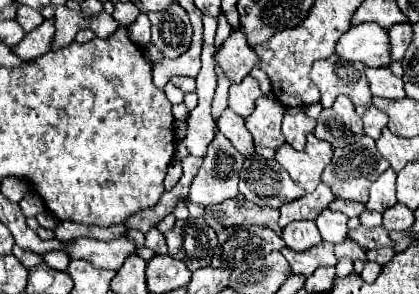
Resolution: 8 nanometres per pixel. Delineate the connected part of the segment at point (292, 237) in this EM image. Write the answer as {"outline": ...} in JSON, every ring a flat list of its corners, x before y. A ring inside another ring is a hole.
{"outline":[[297,220,287,224,287,228,283,230,283,240,291,250,305,250,311,248,315,244,319,244,323,238,319,236,319,230,315,226,315,222,307,222,307,220]]}

